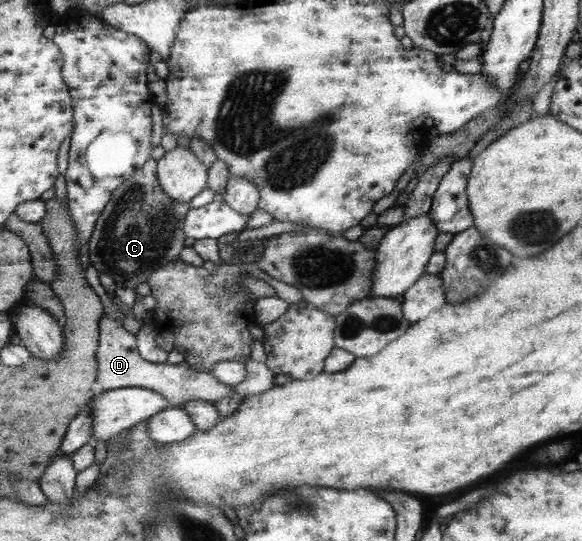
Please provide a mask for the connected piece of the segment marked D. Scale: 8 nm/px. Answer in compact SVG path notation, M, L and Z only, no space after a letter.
M106 315L100 319L100 346L96 351L97 383L102 390L112 390L126 387L145 388L168 399L170 407L181 408L189 398L215 403L216 399L235 395L231 386L221 383L209 372L197 371L185 360L177 364L151 363L145 360L136 347L136 336L127 332L121 322Z

